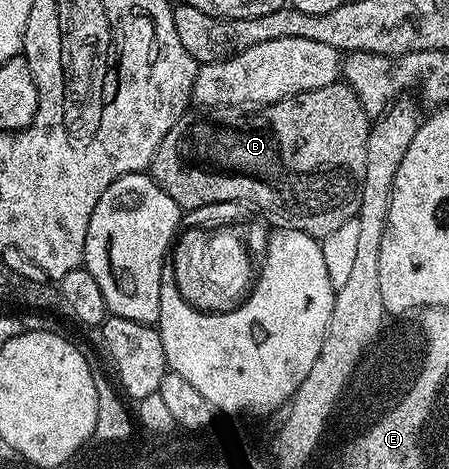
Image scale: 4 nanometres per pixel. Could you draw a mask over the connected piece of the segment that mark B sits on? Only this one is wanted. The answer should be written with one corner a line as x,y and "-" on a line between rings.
345,81
305,91
292,96
291,99
281,99
279,103
267,103
265,107
257,109
212,107
198,114
202,115
187,113
182,116
180,121
176,121
176,125
172,125
172,129
168,129
164,141
160,141
148,168
150,178
156,181
156,185
160,185
160,189
164,189
164,193
168,193
168,197
172,197
172,201
176,201
176,205
183,212
200,209
200,205
216,205
224,201
236,201
246,204
247,208
254,210
255,207
256,210
262,211
261,218
271,228
299,231
305,235
313,235
319,241
325,239
328,233
336,233
336,229
340,229
340,225
344,225
344,221
357,216
360,193
364,189
364,165
368,154
368,137
372,119
366,114
364,105
360,105
360,97
356,97
354,90

